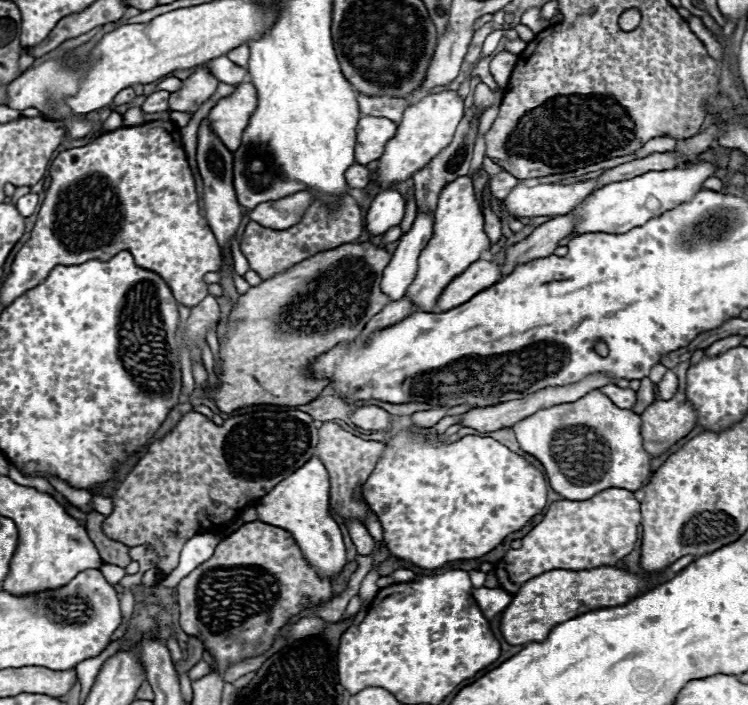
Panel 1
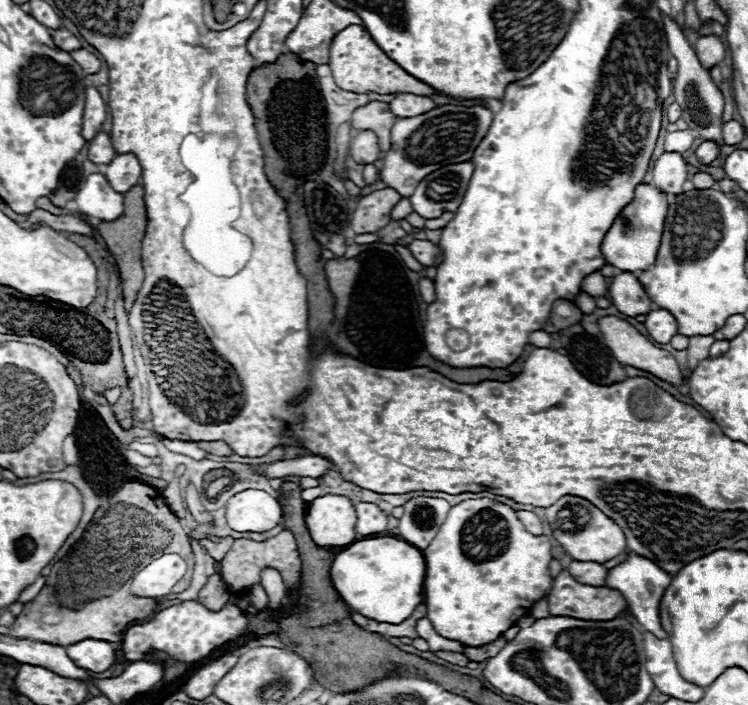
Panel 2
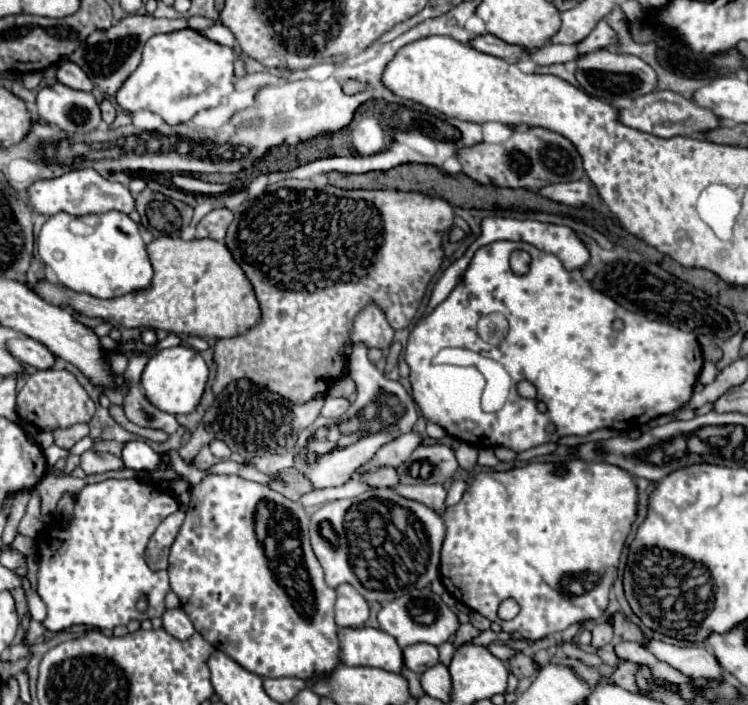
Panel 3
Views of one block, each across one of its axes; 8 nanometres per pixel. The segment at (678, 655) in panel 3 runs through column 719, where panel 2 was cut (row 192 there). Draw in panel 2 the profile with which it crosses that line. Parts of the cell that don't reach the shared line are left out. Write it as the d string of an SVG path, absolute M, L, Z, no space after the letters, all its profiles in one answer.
M664 152L652 170L652 186L664 194L682 192L684 182L688 180L686 160L676 152Z

